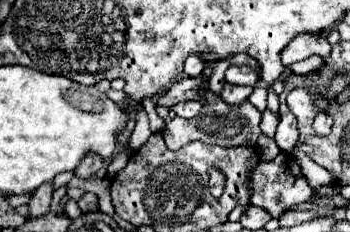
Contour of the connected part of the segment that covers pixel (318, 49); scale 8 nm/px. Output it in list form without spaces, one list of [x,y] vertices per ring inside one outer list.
[[[299,34],[297,38],[293,38],[293,42],[285,46],[285,50],[281,52],[281,60],[283,60],[283,66],[289,66],[313,54],[325,58],[329,52],[331,52],[331,44],[327,42],[325,34]]]

